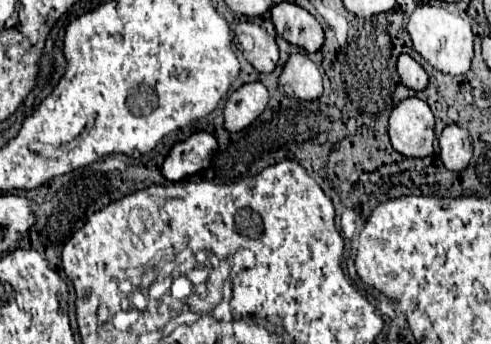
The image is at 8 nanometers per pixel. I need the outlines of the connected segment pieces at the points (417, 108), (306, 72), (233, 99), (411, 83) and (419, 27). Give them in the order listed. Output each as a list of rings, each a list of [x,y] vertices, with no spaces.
[[[412,97],[404,99],[390,113],[388,125],[392,147],[404,157],[428,157],[434,145],[434,115],[426,101]]]
[[[302,53],[290,55],[290,59],[284,65],[284,71],[278,79],[278,91],[288,97],[302,99],[302,101],[320,99],[322,73],[320,73],[318,65]]]
[[[260,81],[242,85],[226,101],[224,127],[232,133],[242,131],[264,113],[266,105],[268,105],[268,89]]]
[[[400,55],[398,57],[398,73],[400,73],[402,85],[406,85],[408,89],[424,91],[428,87],[428,75],[426,75],[426,71],[410,55]]]
[[[420,5],[406,25],[414,49],[438,71],[448,75],[464,75],[470,69],[474,56],[472,25],[458,13],[452,13],[440,5]]]

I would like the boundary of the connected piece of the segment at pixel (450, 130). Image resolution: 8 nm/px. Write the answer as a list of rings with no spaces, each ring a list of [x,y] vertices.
[[[448,125],[440,139],[440,159],[448,171],[464,171],[472,157],[472,141],[466,129]]]

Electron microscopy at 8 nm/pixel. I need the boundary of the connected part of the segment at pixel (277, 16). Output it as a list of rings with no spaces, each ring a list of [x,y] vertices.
[[[294,3],[274,5],[272,23],[278,35],[282,35],[290,45],[296,45],[308,53],[316,53],[324,45],[322,25],[314,15]]]

